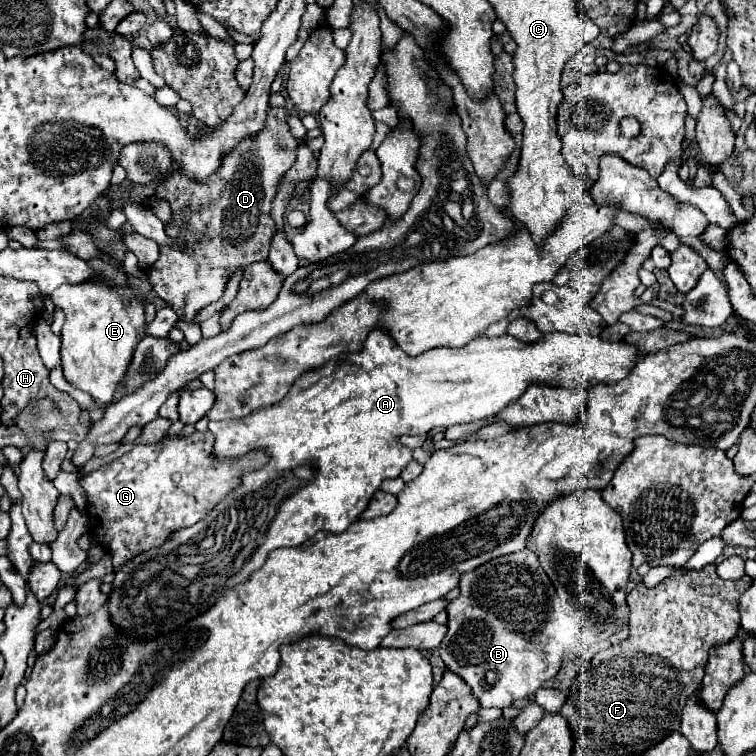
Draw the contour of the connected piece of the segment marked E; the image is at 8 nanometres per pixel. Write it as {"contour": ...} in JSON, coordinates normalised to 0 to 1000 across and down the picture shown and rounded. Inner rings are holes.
{"contour":[[[118,343],[123,348],[123,356],[128,361],[128,369],[107,374],[104,377],[86,377],[70,385],[67,396],[75,406],[81,406],[89,417],[83,438],[81,438],[81,485],[86,501],[99,509],[107,517],[115,517],[123,528],[134,533],[149,533],[152,530],[152,517],[160,512],[168,485],[176,475],[176,464],[181,454],[187,451],[187,443],[192,443],[192,413],[187,401],[171,378],[168,364],[149,353],[147,348],[136,343]],[[169,393],[169,402],[165,405],[163,396]]]}

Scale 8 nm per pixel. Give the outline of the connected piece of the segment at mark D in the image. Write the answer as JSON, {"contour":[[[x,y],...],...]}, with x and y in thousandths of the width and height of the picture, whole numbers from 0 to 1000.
{"contour":[[[356,142],[351,168],[321,184],[303,205],[292,210],[292,218],[274,239],[255,239],[239,224],[229,226],[218,239],[208,245],[208,261],[216,261],[226,271],[226,292],[218,295],[218,308],[234,316],[231,324],[210,327],[210,343],[194,356],[194,372],[202,377],[208,390],[237,390],[242,393],[239,403],[239,422],[255,427],[261,411],[271,403],[290,398],[303,369],[311,364],[313,356],[324,356],[337,345],[351,345],[356,337],[356,321],[364,311],[366,300],[358,290],[358,266],[364,261],[366,242],[372,231],[390,216],[393,210],[393,184],[388,184],[382,165],[380,165],[380,147],[377,142]]]}

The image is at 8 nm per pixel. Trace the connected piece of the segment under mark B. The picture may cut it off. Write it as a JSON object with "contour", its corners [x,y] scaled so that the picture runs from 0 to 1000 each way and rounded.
{"contour":[[[702,726],[649,739],[636,750],[612,758],[607,779],[610,787],[591,803],[594,835],[581,853],[581,864],[589,882],[623,909],[623,917],[636,935],[676,935],[679,930],[710,917],[721,901],[737,893],[742,869],[747,864],[747,848],[737,848],[739,843],[729,832],[734,827],[726,795],[731,792],[734,779],[729,776],[726,763],[716,753],[710,734]]]}

